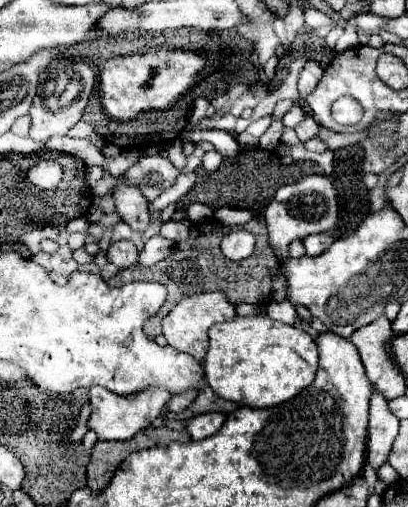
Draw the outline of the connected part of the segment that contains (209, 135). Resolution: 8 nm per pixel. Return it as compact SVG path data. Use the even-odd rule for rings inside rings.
M216 129L196 130L189 132L185 136L180 136L179 139L182 143L186 140L193 143L197 143L200 139L210 141L220 155L228 155L228 157L236 157L238 151L240 151L240 145L236 141L236 137L232 133L228 133L228 131L216 131Z

